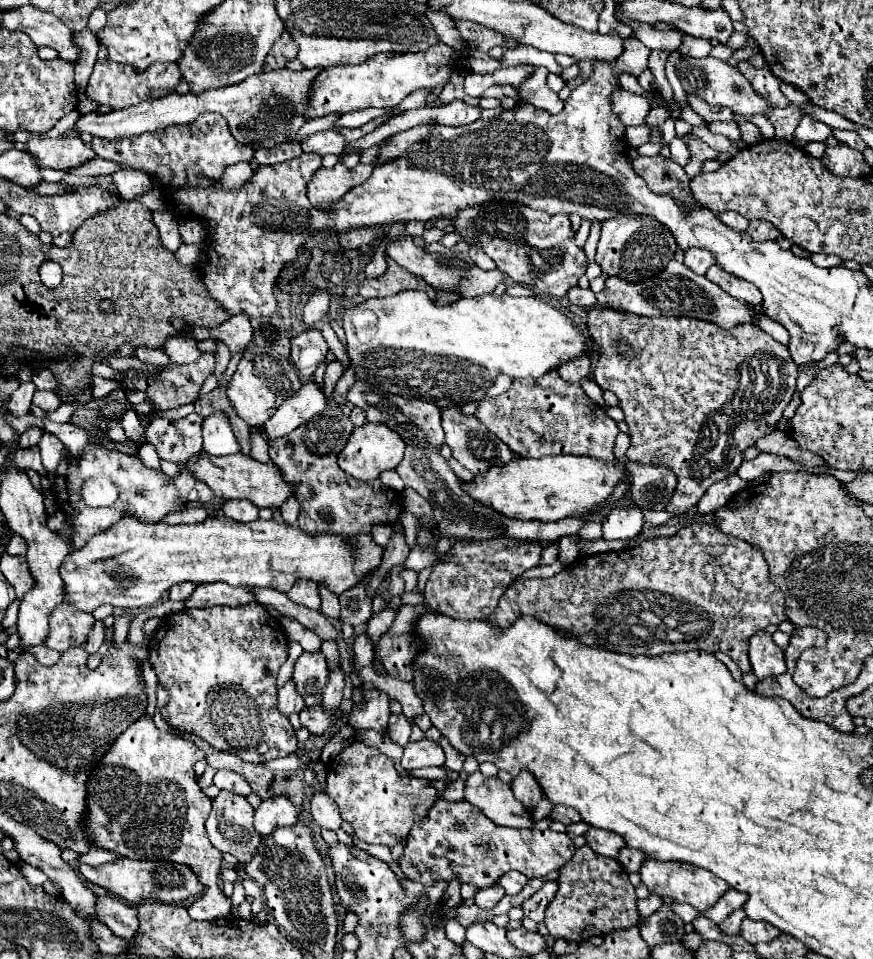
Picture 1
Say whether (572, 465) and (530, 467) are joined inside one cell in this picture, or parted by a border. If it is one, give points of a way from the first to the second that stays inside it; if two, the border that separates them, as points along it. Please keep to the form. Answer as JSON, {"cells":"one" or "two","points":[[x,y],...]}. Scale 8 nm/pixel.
{"cells":"one","points":[[566,464]]}

